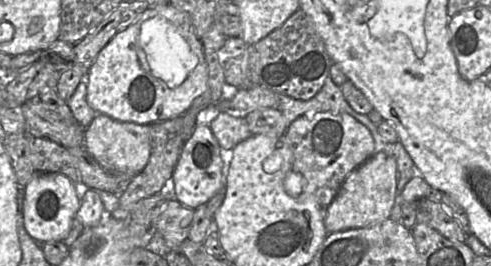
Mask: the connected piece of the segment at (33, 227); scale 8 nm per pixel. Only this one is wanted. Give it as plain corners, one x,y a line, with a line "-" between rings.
35,173
25,186
23,223
36,242
63,241
80,208
75,184
61,173

